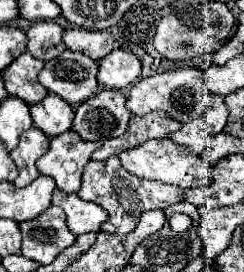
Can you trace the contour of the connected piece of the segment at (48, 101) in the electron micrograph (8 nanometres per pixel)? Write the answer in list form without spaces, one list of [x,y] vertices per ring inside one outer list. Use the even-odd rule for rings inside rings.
[[[48,94],[38,104],[30,106],[34,126],[40,128],[46,136],[58,136],[72,128],[74,112],[66,100],[62,100],[58,94]]]

